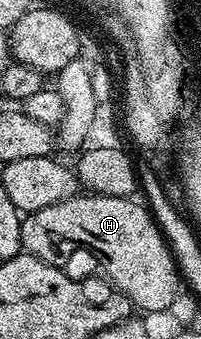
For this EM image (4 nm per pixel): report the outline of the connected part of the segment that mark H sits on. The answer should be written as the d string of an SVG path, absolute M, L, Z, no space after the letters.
M76 194L70 196L68 200L57 202L53 206L45 206L45 210L37 210L36 212L28 212L23 216L23 225L21 226L21 242L23 243L23 252L29 256L36 256L46 262L46 264L62 265L62 260L67 260L74 254L78 248L84 248L87 252L92 252L99 259L99 264L103 267L103 272L112 280L114 291L119 292L123 296L131 299L132 305L136 309L139 308L143 312L167 312L175 297L181 292L181 277L179 269L175 266L175 257L171 254L171 249L167 246L167 241L163 238L163 233L159 231L158 224L155 223L155 217L142 203L138 204L138 199L128 198L126 196L97 196L94 194Z

